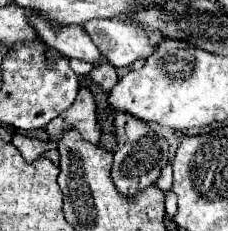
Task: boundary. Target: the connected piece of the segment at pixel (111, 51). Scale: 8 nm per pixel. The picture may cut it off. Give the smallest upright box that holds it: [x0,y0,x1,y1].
[82,19,156,67]

